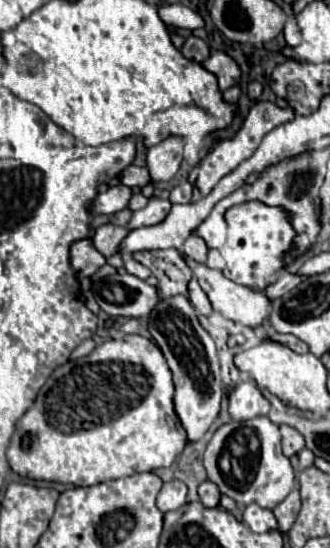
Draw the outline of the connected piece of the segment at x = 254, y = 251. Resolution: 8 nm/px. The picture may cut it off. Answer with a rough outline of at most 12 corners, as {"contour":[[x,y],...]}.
{"contour":[[228,209],[222,273],[264,291],[292,247],[288,213]]}

